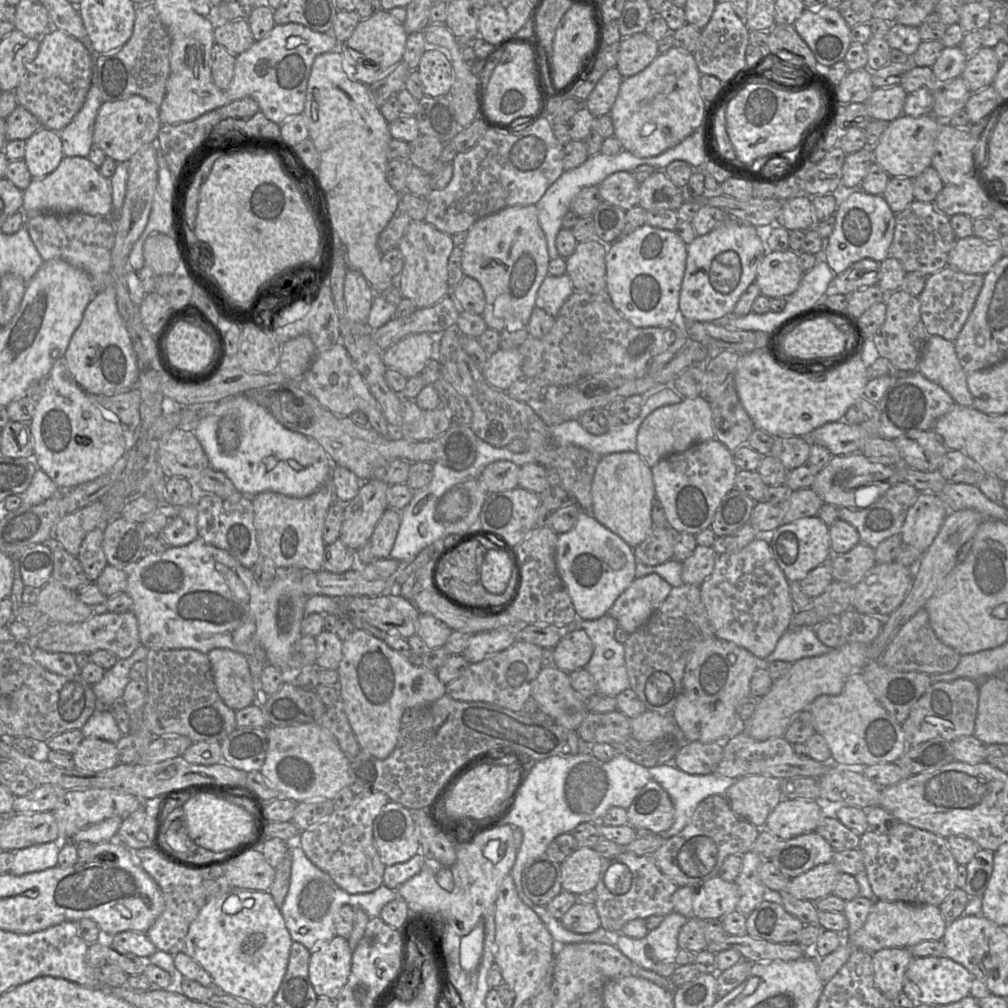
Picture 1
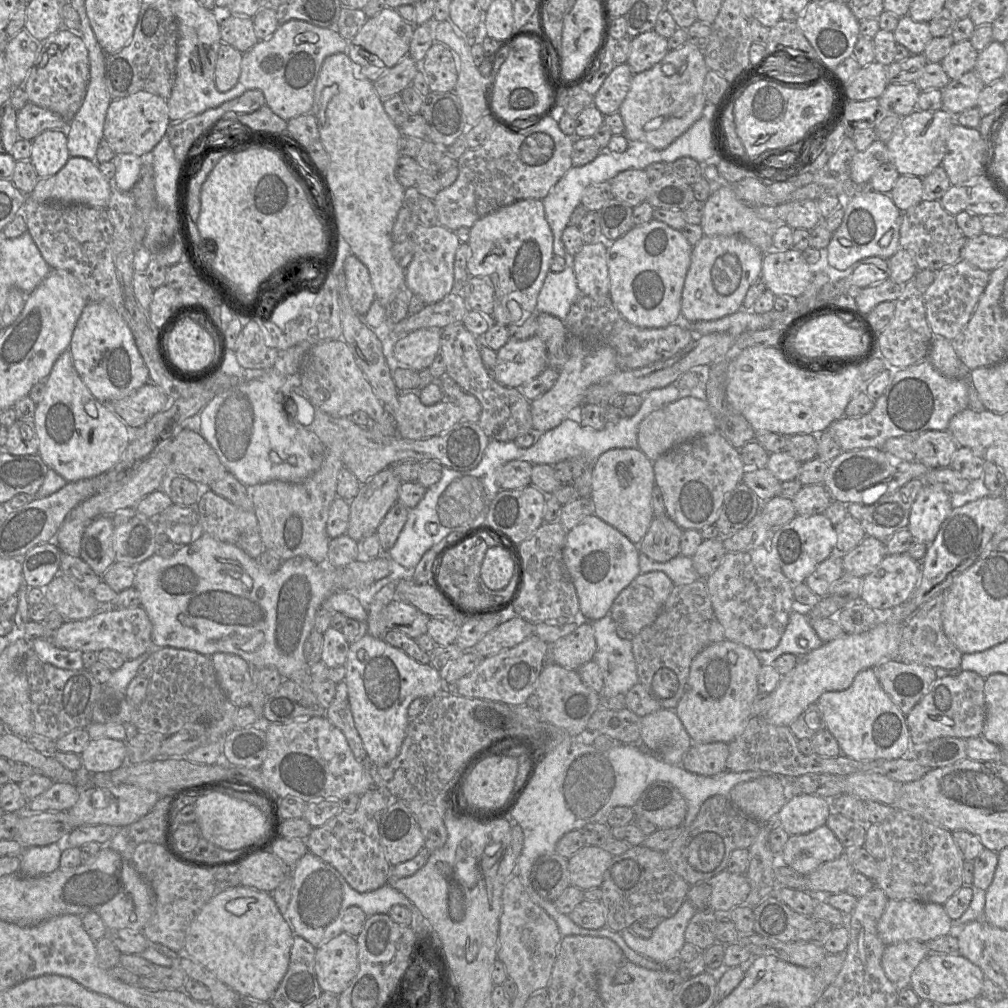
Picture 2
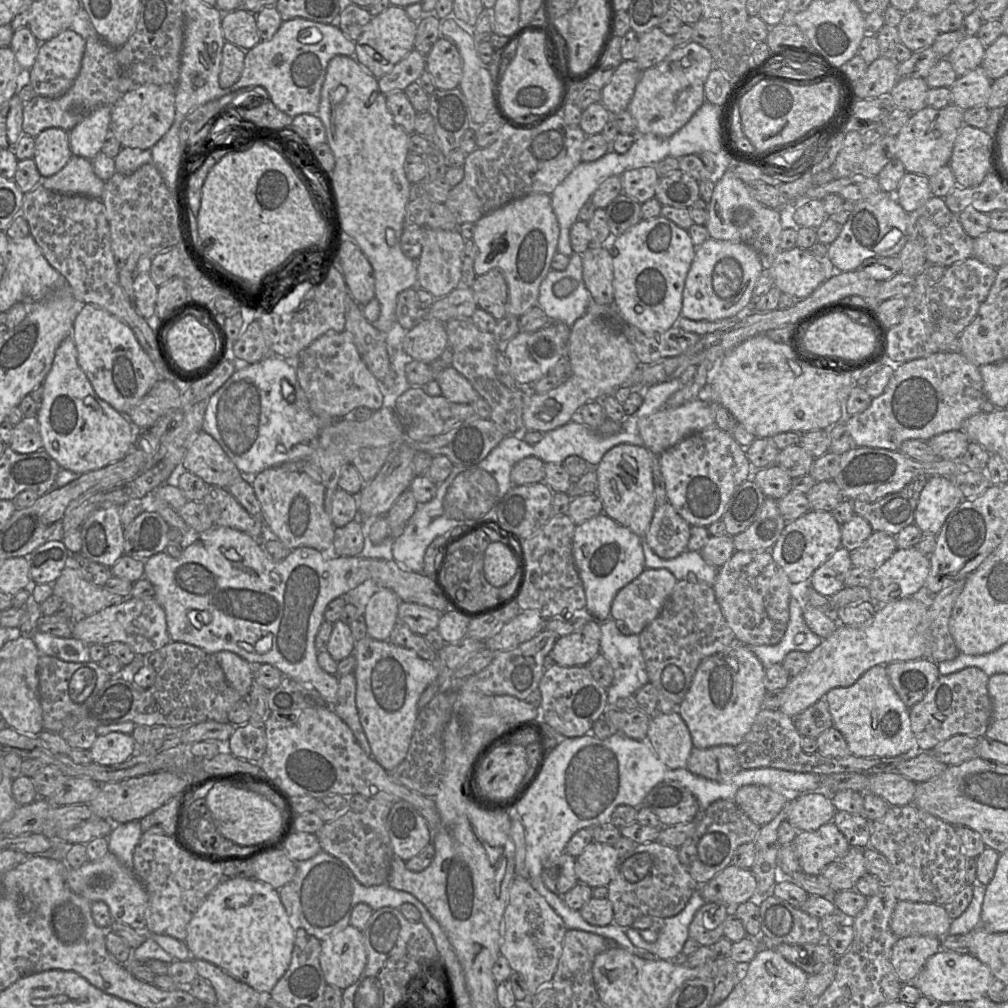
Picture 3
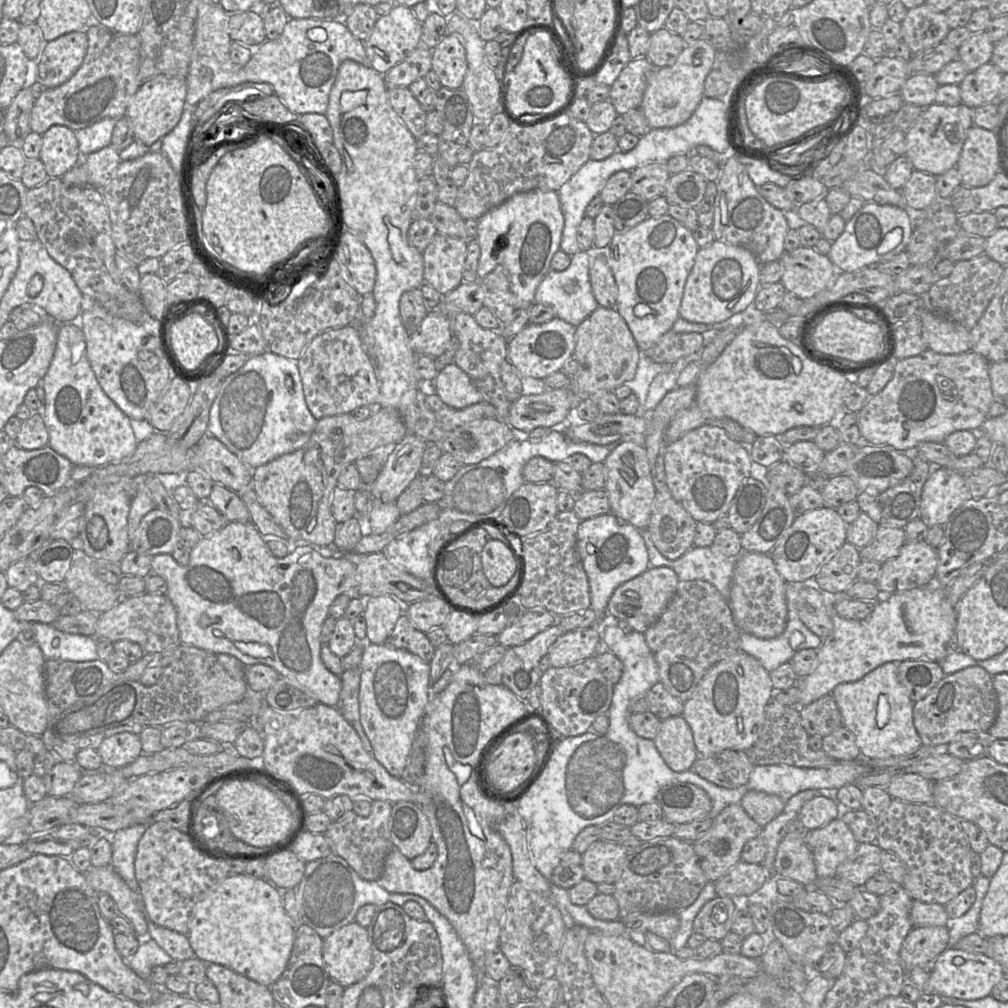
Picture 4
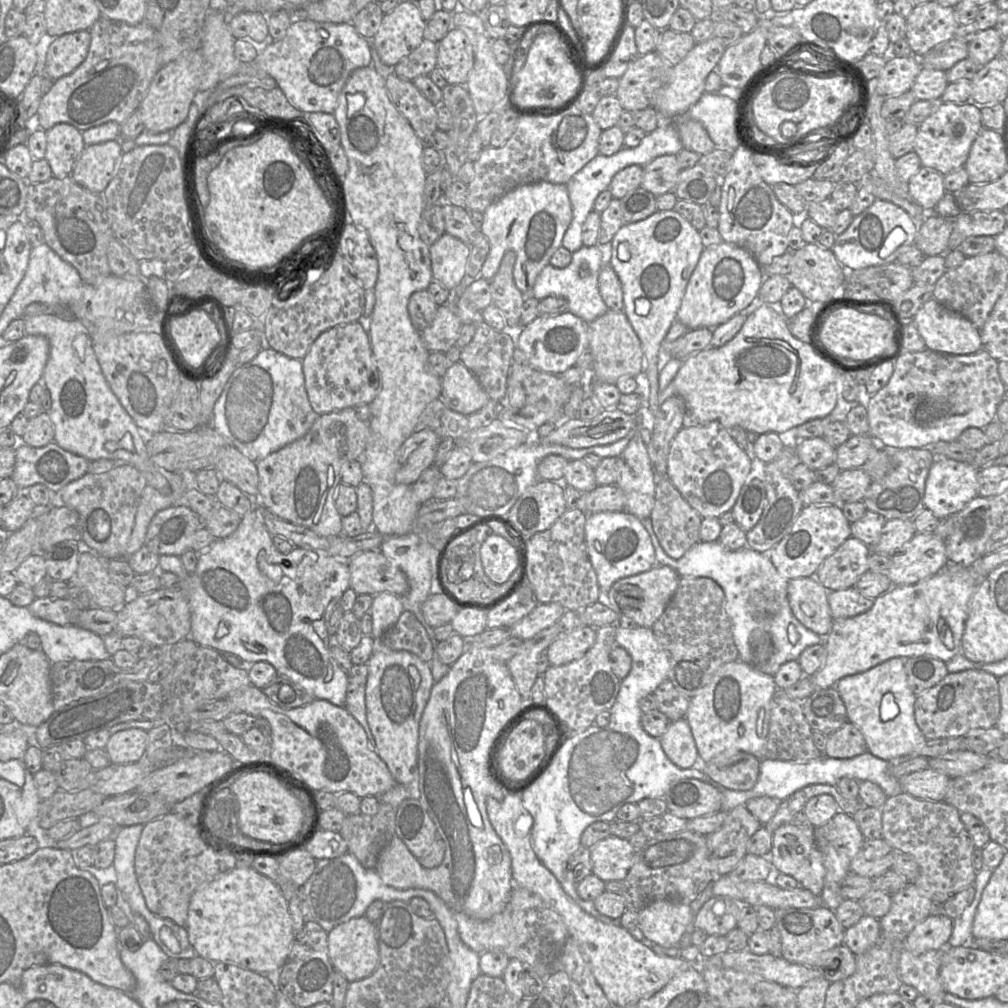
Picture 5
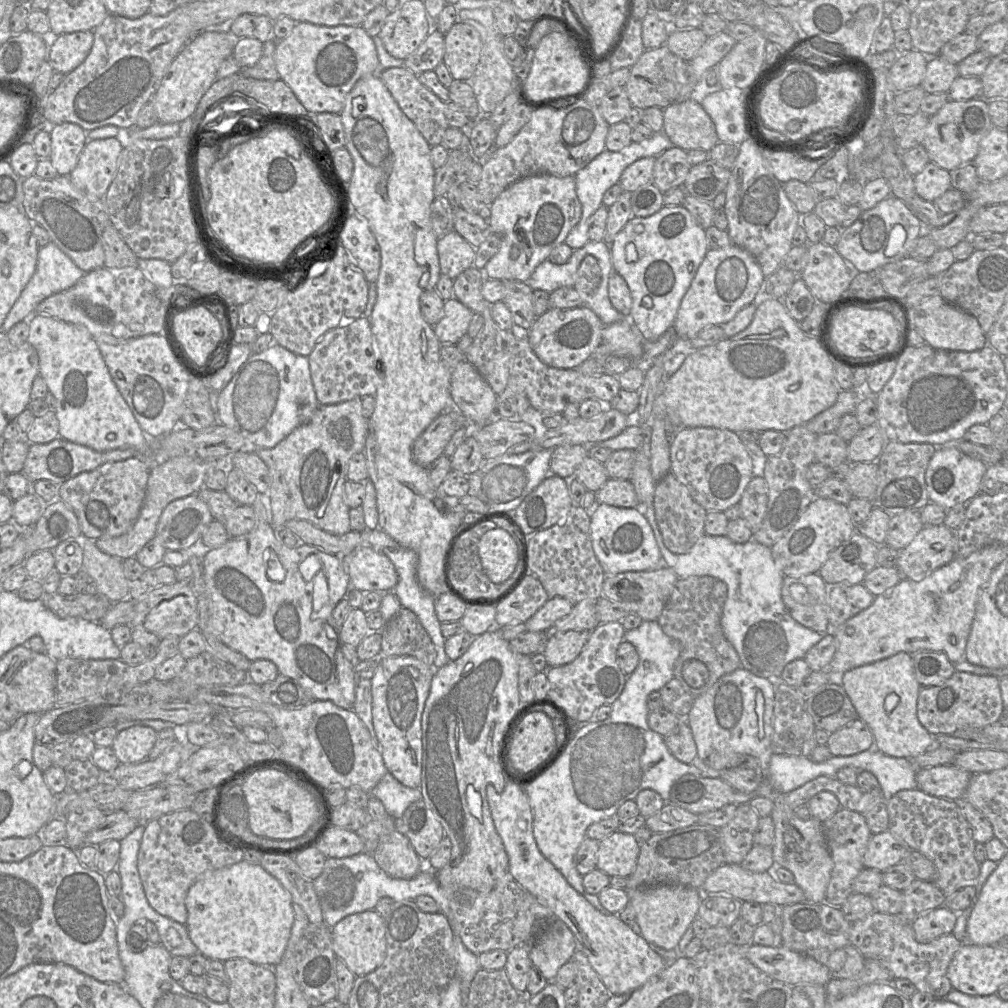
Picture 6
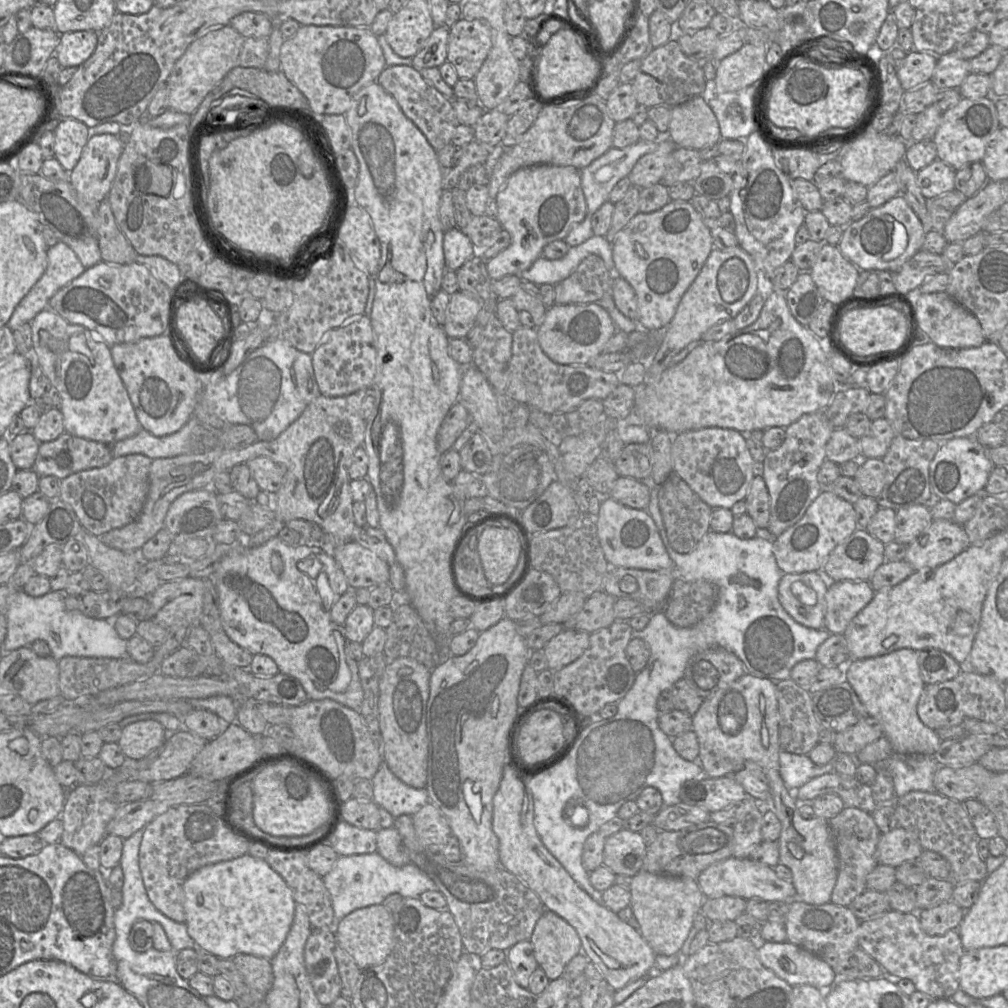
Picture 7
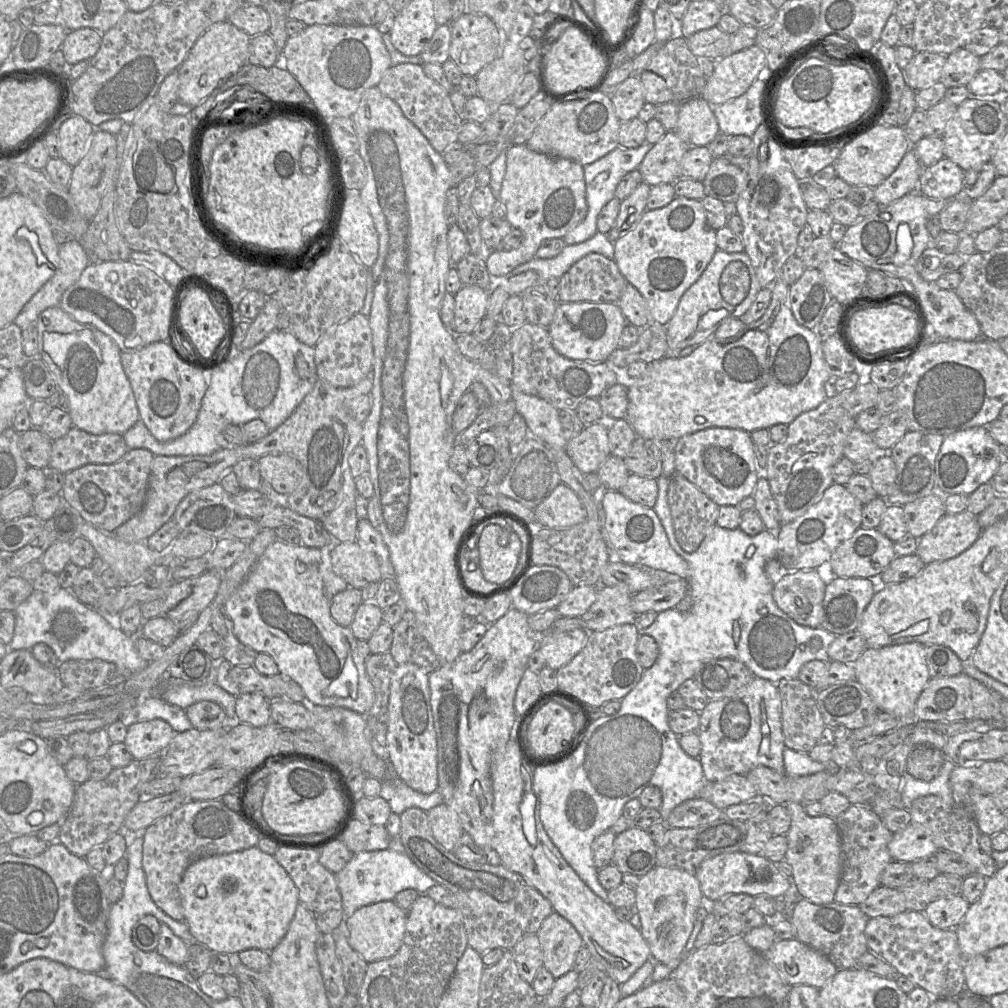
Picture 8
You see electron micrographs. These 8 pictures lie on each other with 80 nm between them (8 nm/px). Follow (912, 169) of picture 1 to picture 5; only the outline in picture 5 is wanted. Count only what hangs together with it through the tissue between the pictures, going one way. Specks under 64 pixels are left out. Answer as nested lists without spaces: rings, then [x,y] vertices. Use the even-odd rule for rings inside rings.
[[[942,103],[918,126],[913,151],[919,156],[922,167],[933,168],[946,175],[964,166],[971,146],[983,128],[978,104]]]

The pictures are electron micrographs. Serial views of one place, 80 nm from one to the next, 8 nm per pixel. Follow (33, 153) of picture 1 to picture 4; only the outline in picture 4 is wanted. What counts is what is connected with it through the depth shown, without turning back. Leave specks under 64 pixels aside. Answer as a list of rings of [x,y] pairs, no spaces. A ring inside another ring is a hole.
[[[53,125],[42,135],[39,159],[49,178],[60,178],[80,163],[82,155],[75,131],[63,125]]]

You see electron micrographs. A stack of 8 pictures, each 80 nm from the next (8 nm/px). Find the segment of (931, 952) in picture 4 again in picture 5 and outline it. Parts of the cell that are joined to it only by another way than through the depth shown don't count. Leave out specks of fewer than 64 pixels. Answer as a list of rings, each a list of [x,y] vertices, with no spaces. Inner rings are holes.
[[[942,912],[929,915],[907,935],[904,949],[913,954],[923,954],[947,947],[952,931],[953,919]]]

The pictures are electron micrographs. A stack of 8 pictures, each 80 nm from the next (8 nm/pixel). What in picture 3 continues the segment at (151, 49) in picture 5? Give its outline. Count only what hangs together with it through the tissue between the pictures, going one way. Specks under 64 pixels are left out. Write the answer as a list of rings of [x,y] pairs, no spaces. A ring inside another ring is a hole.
[[[98,35],[86,39],[80,72],[71,88],[62,96],[49,98],[37,95],[24,104],[22,129],[24,135],[38,136],[47,128],[61,128],[70,131],[103,105],[114,105],[123,94],[118,90],[117,49],[109,46]]]

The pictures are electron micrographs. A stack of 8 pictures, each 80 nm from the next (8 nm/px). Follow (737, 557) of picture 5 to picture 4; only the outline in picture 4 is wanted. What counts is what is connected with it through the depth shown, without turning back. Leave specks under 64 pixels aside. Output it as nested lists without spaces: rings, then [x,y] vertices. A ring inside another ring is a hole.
[[[648,527],[640,532],[648,551],[650,567],[670,567],[680,581],[708,581],[729,600],[737,557],[726,557],[711,547],[693,546],[679,559],[670,560],[655,547]],[[786,582],[788,615],[782,634],[775,638],[763,639],[740,631],[740,649],[758,659],[768,672],[790,662],[797,651],[806,648],[818,649],[822,644],[823,639],[808,629],[798,614],[798,595],[804,584]]]

